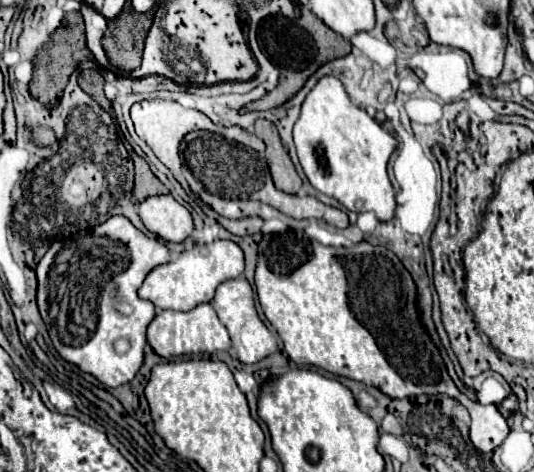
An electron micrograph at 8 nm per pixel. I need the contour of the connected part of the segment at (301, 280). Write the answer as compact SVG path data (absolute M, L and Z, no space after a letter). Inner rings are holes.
M287 231L287 233L273 233L273 235L263 235L261 243L259 243L259 259L257 259L257 269L255 269L255 289L257 289L257 297L259 297L259 303L261 303L261 309L267 317L267 321L277 329L279 337L283 339L283 345L285 345L285 351L289 353L289 357L297 363L297 365L315 365L315 367L321 367L333 375L339 375L339 377L349 377L349 379L355 379L359 383L365 383L367 387L377 387L381 393L385 393L387 397L391 399L403 399L403 397L411 397L411 395L421 395L421 393L445 393L453 399L457 399L471 415L471 443L483 451L483 453L489 453L493 451L497 445L503 443L503 439L507 437L509 433L509 425L507 425L507 419L501 415L501 411L497 409L497 405L489 403L489 405L483 405L479 401L471 401L469 397L465 397L457 387L455 383L451 381L451 377L447 375L445 371L445 365L441 361L441 355L437 351L437 347L429 341L427 333L423 331L423 327L417 323L417 313L415 313L415 283L409 275L409 271L403 267L403 263L399 261L399 257L395 253L391 253L387 247L383 245L371 245L367 241L361 241L361 243L355 243L353 247L325 247L313 239L309 239L307 235L303 233L293 233L293 231Z

